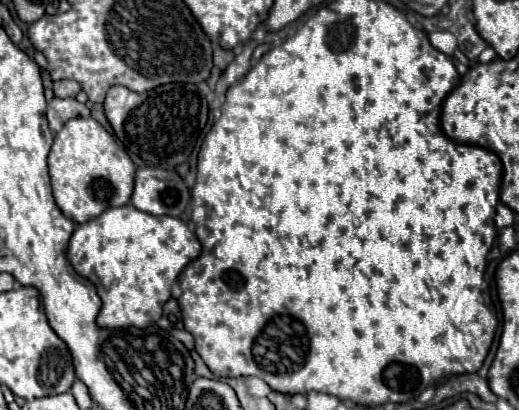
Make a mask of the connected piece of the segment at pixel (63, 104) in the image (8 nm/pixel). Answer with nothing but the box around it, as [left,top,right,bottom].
[48,97,90,133]

